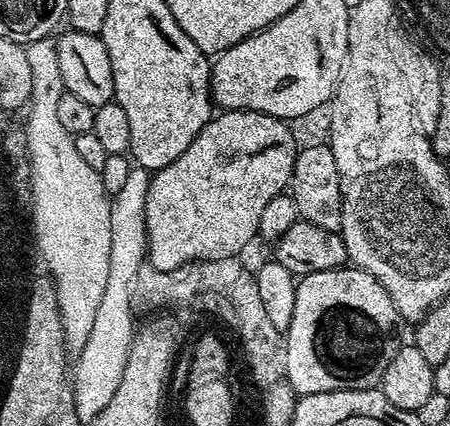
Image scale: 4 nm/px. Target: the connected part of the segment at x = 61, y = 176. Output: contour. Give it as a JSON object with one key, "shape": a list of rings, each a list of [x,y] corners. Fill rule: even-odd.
{"shape":[[[52,38],[40,39],[25,47],[27,53],[27,61],[31,64],[31,97],[27,104],[27,112],[29,116],[23,120],[25,136],[27,137],[27,149],[29,150],[29,173],[31,176],[31,192],[33,194],[33,203],[31,206],[31,224],[34,227],[33,239],[37,246],[37,252],[41,254],[41,262],[44,267],[54,278],[57,286],[57,300],[59,301],[59,313],[63,321],[63,333],[65,334],[65,346],[70,352],[80,353],[85,347],[87,337],[91,333],[91,327],[95,325],[95,313],[99,313],[99,301],[103,301],[103,289],[107,289],[107,269],[111,261],[111,205],[109,200],[111,196],[105,191],[103,181],[101,180],[100,171],[91,169],[91,165],[87,165],[75,150],[75,141],[71,133],[67,133],[67,129],[63,129],[62,123],[58,120],[57,101],[59,97],[65,94],[65,86],[63,85],[63,73],[59,73],[59,53],[57,52],[56,42]]]}

